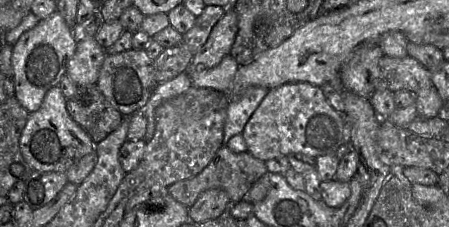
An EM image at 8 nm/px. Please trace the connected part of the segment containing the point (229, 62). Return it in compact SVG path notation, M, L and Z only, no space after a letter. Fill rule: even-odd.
M227 55L217 66L191 74L192 86L228 91L238 68L239 64L236 60L231 55Z

